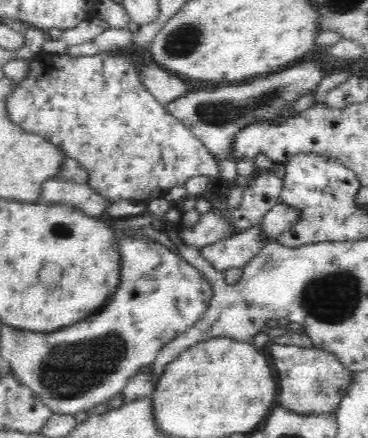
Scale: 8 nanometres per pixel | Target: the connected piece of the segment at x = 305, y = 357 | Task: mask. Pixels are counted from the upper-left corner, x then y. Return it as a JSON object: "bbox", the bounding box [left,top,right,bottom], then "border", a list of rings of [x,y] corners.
{"bbox":[269,343,352,416],"border":[[[276,343],[269,346],[269,352],[281,386],[278,405],[301,416],[332,414],[338,409],[339,400],[352,381],[352,373],[337,355],[320,347],[304,348]]]}

